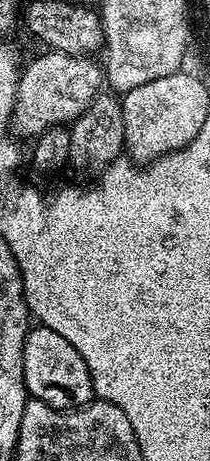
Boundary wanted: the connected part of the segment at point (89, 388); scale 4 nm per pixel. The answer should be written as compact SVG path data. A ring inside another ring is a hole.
M35 324L27 331L23 345L23 383L30 397L58 410L78 410L96 397L93 380L81 352L53 328Z

